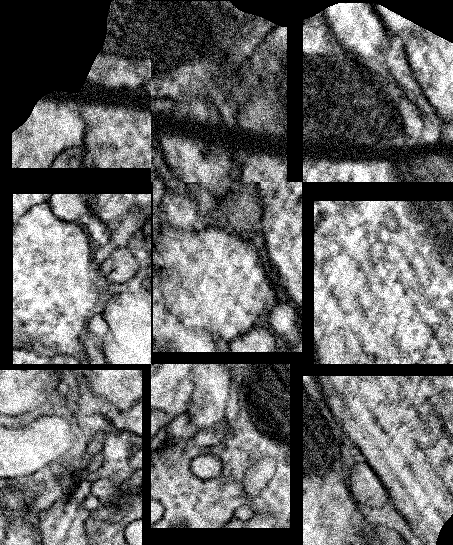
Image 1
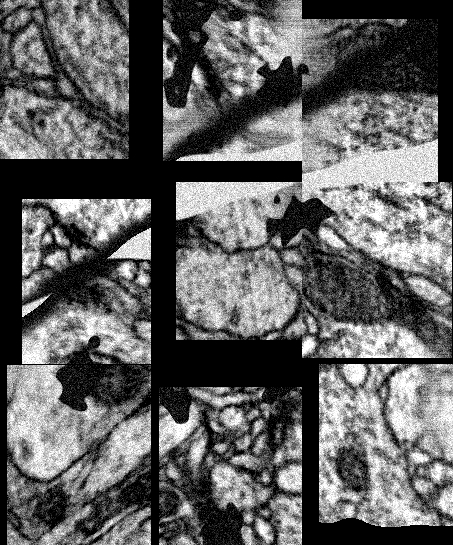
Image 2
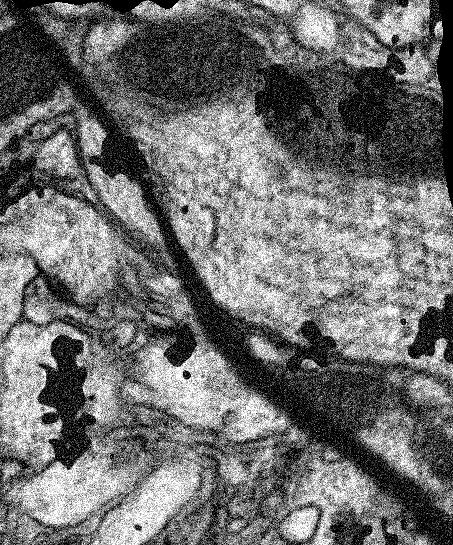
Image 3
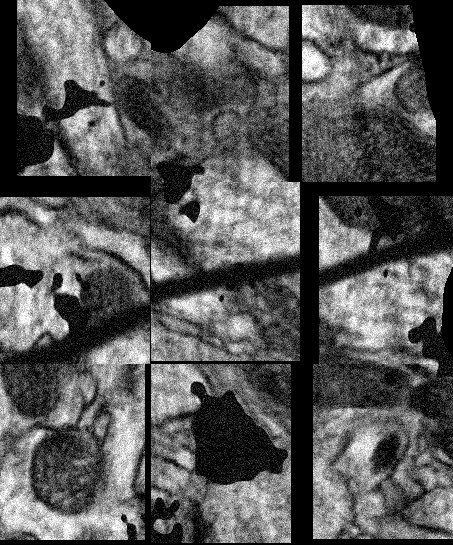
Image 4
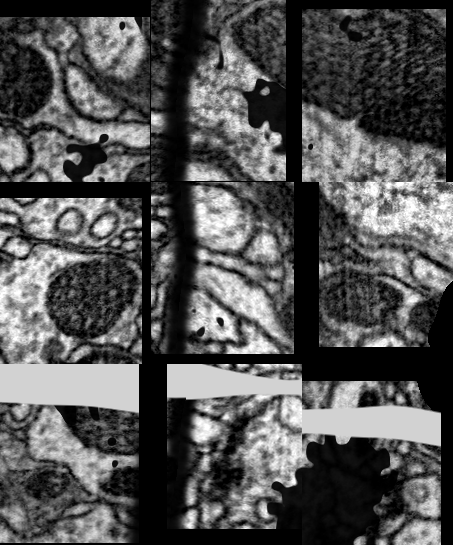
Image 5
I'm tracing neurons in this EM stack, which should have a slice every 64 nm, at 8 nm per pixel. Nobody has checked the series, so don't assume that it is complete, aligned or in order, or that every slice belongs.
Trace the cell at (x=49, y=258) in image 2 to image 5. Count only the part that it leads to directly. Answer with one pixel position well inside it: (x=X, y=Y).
(x=18, y=248)

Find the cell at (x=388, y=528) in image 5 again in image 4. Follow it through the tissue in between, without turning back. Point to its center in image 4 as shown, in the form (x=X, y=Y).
(x=399, y=534)

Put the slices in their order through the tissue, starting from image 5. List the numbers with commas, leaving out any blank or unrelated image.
5, 4, 2, 3, 1

